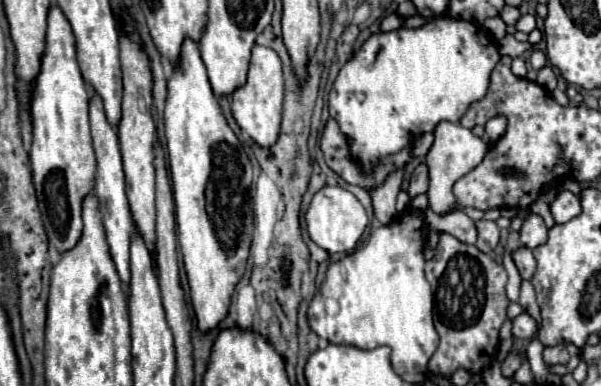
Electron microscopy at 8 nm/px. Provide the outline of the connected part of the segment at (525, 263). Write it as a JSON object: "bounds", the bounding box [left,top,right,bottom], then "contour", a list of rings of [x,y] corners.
{"bounds":[512,248,536,280],"contour":[[[520,248],[520,250],[512,252],[512,258],[514,258],[514,264],[516,264],[520,276],[524,280],[530,280],[534,276],[534,270],[536,270],[536,260],[532,256],[532,250],[530,248]]]}

